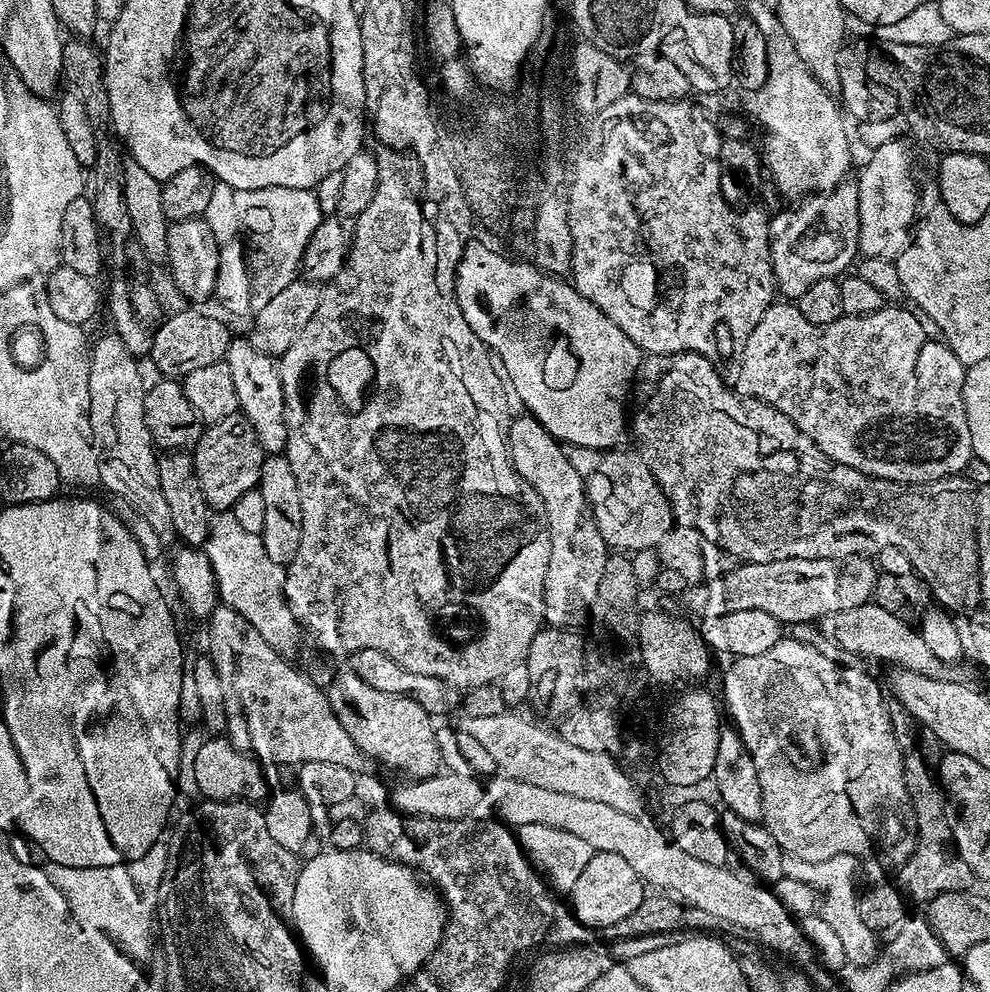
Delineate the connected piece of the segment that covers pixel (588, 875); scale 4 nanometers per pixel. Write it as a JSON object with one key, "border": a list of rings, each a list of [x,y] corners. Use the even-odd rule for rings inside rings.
{"border":[[[593,852],[590,862],[582,869],[582,875],[578,878],[572,890],[568,894],[568,899],[572,904],[571,913],[576,920],[582,922],[588,928],[603,930],[608,925],[613,925],[621,918],[626,918],[631,911],[636,910],[646,895],[646,886],[640,876],[634,874],[634,870],[618,854],[609,852]]]}

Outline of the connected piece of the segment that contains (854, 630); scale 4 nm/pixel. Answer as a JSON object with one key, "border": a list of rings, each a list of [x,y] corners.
{"border":[[[874,602],[854,606],[854,610],[838,610],[838,614],[826,614],[818,622],[820,632],[828,640],[833,640],[844,652],[852,656],[866,656],[872,660],[881,660],[887,666],[914,670],[914,674],[926,674],[926,678],[938,678],[950,682],[965,683],[968,675],[974,671],[968,662],[944,664],[926,647],[926,641],[909,621],[894,618],[894,614],[882,610]]]}

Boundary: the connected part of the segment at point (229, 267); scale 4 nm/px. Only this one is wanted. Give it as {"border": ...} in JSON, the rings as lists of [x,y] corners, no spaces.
{"border":[[[217,183],[203,219],[207,220],[210,230],[214,230],[220,255],[215,299],[220,299],[226,311],[251,318],[270,298],[297,279],[304,248],[314,230],[318,230],[322,213],[316,193],[310,188],[274,186],[262,190],[234,190]]]}

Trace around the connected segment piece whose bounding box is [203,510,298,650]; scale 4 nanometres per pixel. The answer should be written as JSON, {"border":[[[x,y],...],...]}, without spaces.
{"border":[[[220,510],[209,519],[208,537],[204,543],[203,550],[209,556],[210,566],[213,567],[213,576],[216,579],[216,590],[219,596],[219,603],[223,607],[234,610],[266,638],[266,642],[271,648],[285,650],[296,640],[298,625],[292,616],[292,611],[288,608],[288,603],[284,601],[284,573],[285,565],[271,560],[266,555],[266,546],[262,546],[260,534],[249,534],[238,521],[234,519],[234,514],[230,510]]]}

